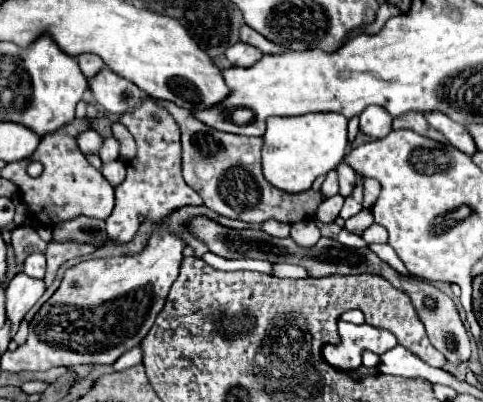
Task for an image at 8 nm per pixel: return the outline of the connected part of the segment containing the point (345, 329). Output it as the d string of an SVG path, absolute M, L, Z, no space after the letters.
M340 321L340 343L338 345L325 345L322 355L332 367L336 369L356 369L362 365L362 353L366 349L376 351L378 355L396 347L396 337L384 333L384 329L376 329L370 325L354 325Z

